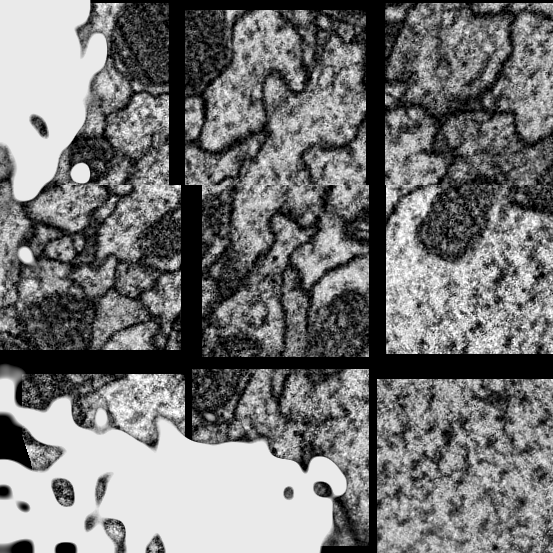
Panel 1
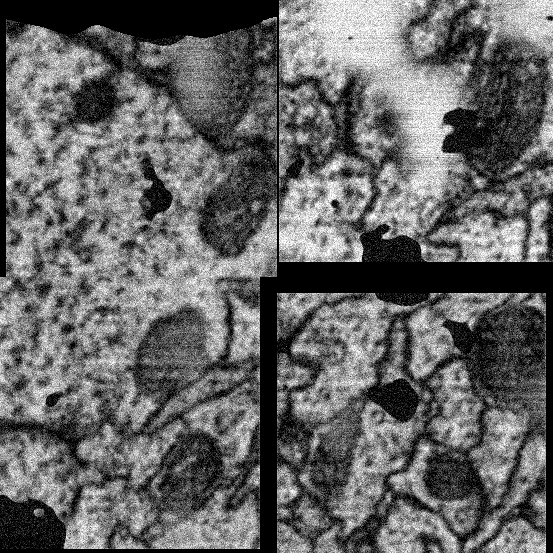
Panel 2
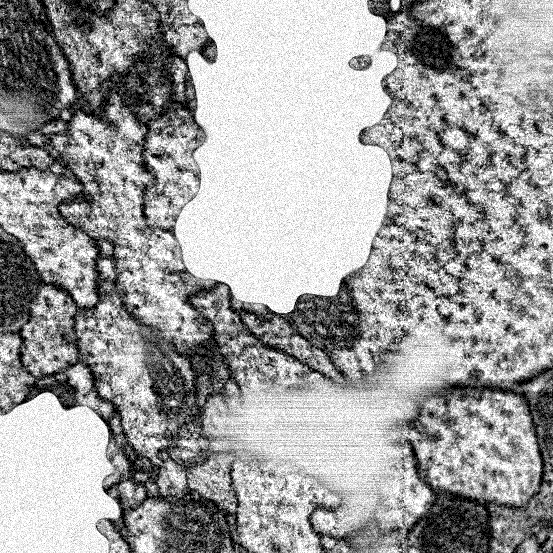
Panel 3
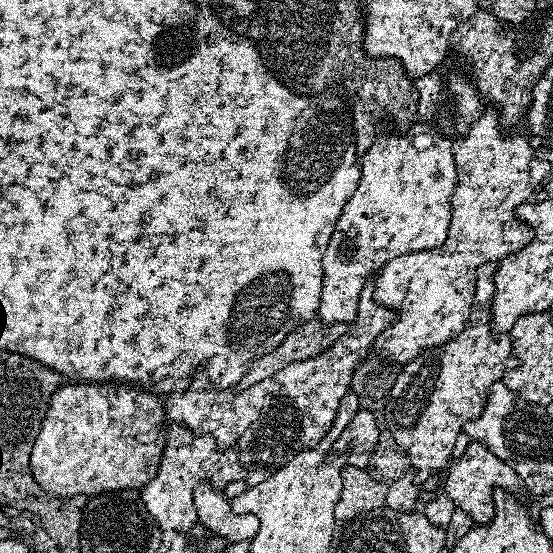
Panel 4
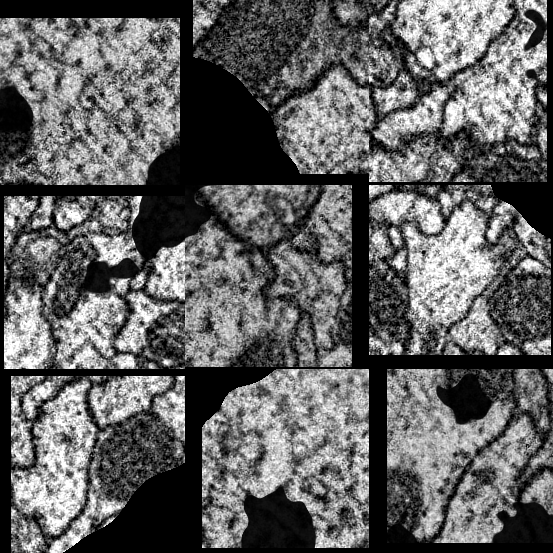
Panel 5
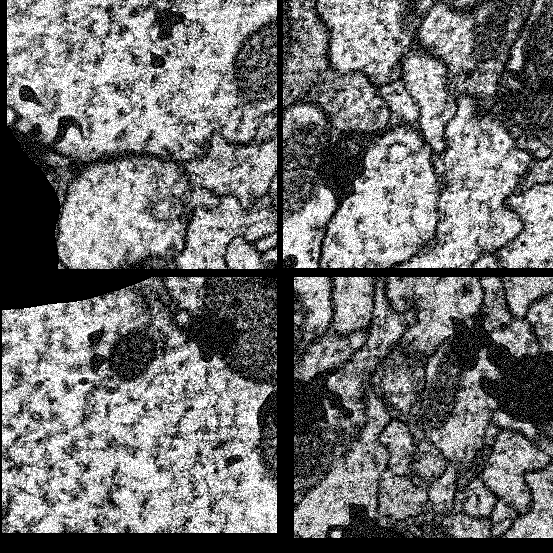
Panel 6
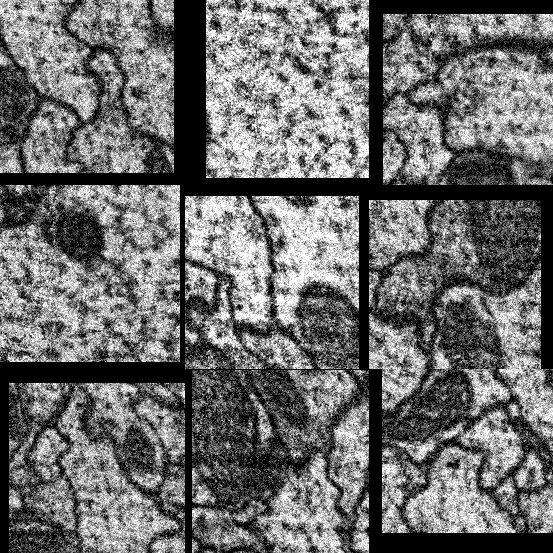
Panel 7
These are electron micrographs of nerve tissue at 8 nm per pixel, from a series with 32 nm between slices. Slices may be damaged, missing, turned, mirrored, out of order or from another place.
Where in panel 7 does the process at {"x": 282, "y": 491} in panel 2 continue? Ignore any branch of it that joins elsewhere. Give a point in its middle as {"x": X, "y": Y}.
{"x": 49, "y": 445}

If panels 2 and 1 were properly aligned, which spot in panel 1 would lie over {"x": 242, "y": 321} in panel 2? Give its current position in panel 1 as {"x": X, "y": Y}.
{"x": 337, "y": 251}

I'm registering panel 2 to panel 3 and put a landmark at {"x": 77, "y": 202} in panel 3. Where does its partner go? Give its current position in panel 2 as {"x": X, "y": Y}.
{"x": 441, "y": 242}

